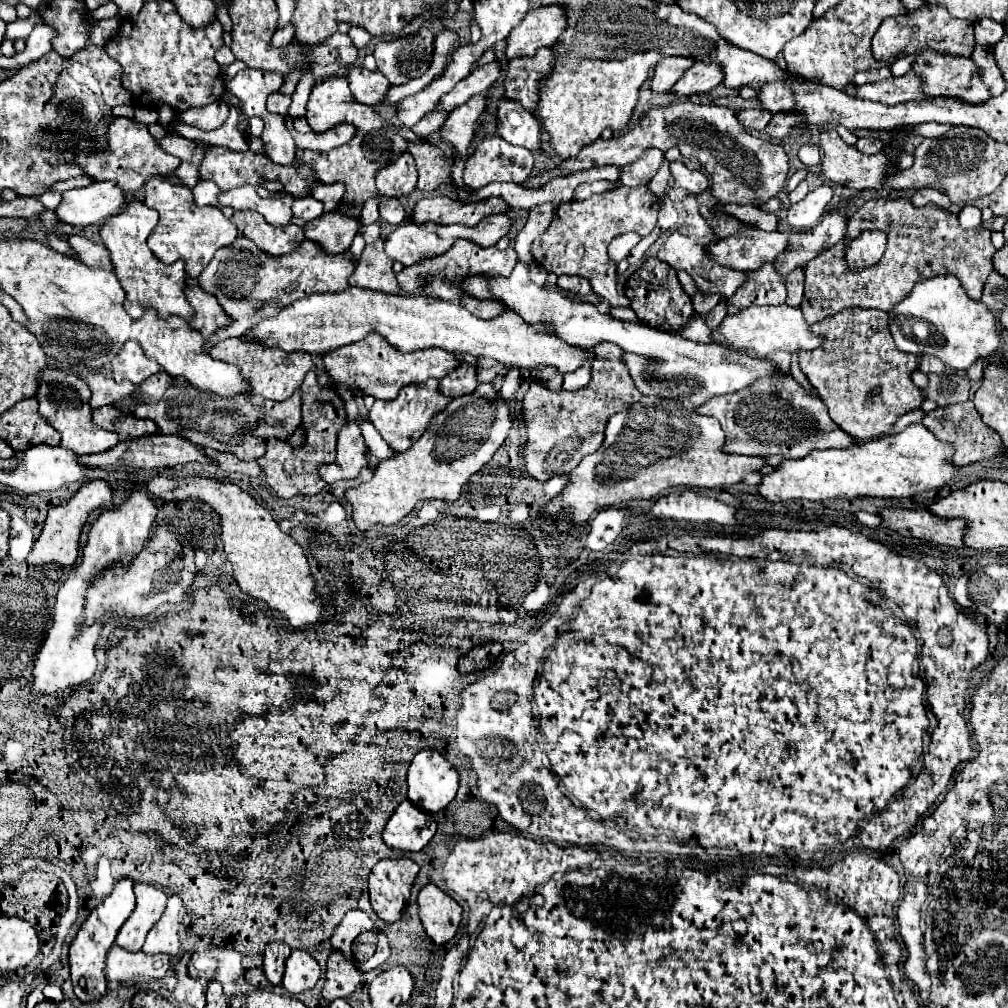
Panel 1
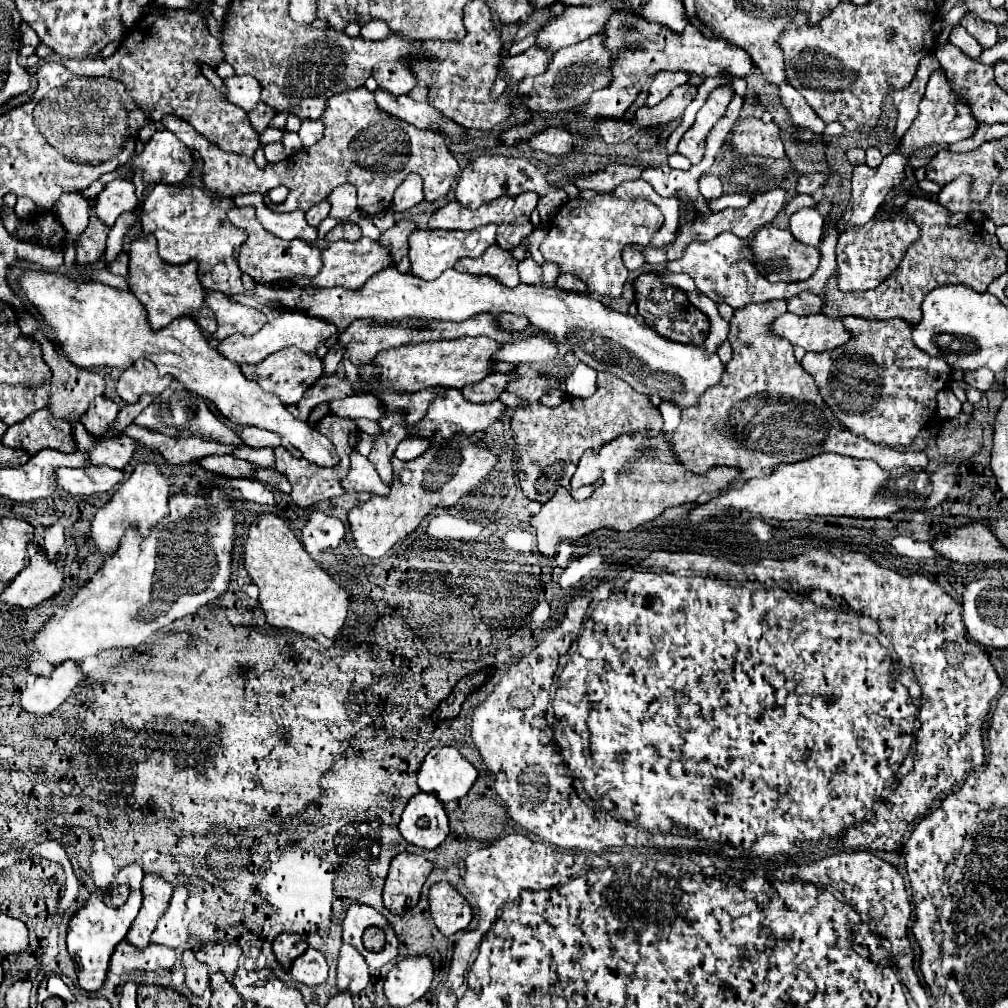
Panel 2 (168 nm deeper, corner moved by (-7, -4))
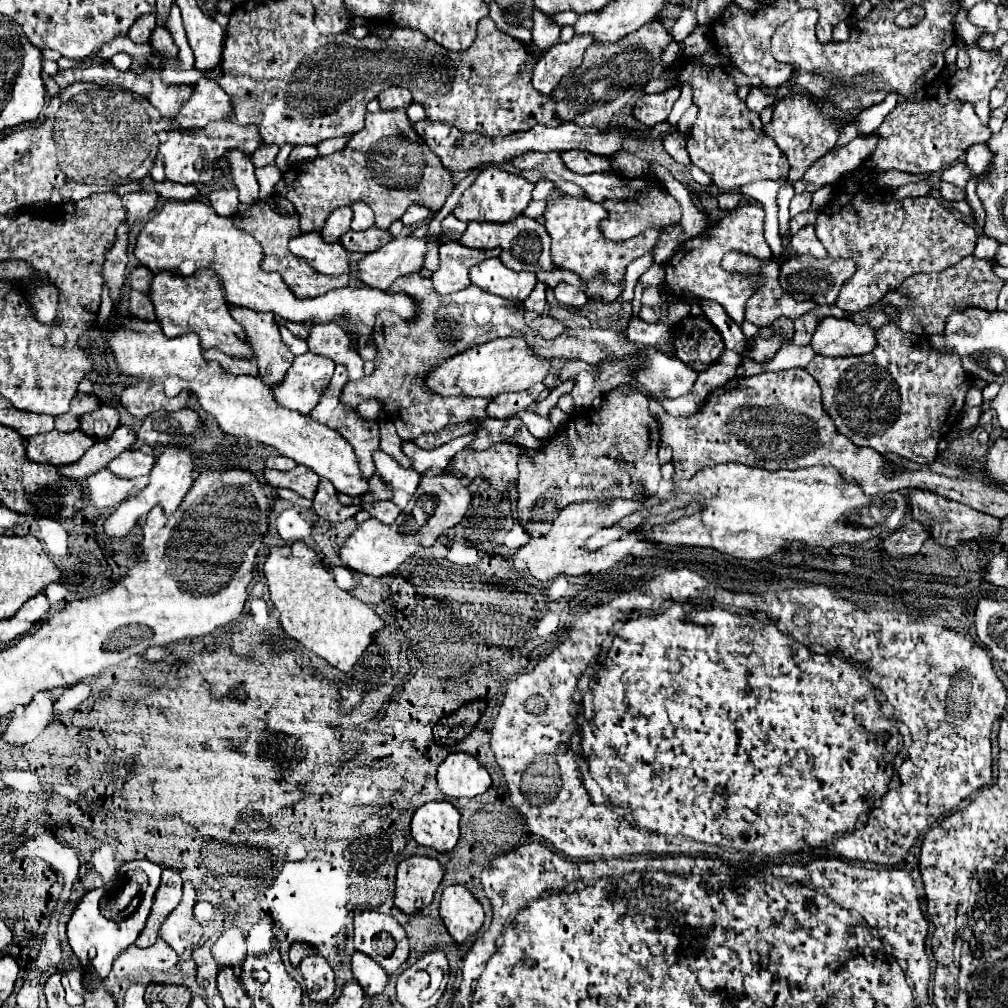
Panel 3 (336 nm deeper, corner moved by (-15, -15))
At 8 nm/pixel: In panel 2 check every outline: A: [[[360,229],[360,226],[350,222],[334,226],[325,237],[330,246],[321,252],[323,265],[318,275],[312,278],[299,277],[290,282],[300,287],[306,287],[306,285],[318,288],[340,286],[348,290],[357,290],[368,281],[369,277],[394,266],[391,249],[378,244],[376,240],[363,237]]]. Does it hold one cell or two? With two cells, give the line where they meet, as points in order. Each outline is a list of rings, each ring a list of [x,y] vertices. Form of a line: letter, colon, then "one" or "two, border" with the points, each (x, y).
A: two, border (362, 237), (355, 241), (337, 240), (330, 243)

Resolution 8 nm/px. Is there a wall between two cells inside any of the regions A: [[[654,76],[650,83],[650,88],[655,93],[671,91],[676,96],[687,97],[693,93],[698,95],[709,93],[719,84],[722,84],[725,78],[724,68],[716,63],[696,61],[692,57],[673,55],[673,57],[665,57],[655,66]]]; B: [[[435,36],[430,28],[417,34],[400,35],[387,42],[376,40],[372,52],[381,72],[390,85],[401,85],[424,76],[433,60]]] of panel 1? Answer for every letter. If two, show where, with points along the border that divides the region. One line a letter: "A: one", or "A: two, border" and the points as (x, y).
A: two, border (696, 61), (678, 79), (671, 90)
B: one

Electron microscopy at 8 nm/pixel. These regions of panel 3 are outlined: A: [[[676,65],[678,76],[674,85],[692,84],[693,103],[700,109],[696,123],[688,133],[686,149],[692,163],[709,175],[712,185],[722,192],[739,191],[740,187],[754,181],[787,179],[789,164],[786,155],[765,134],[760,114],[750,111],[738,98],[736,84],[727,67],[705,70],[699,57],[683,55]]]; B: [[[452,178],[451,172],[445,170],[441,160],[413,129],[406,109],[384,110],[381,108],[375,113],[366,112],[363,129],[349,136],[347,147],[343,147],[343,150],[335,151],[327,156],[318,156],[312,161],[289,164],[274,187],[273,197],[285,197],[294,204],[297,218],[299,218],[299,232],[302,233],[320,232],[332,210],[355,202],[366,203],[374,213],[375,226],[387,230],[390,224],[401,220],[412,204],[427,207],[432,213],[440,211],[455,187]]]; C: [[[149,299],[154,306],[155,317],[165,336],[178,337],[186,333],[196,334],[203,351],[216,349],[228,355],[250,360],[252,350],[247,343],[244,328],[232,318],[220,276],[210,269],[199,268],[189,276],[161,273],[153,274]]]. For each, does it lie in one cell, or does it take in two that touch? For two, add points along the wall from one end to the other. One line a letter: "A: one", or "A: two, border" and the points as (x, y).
A: one
B: one
C: one

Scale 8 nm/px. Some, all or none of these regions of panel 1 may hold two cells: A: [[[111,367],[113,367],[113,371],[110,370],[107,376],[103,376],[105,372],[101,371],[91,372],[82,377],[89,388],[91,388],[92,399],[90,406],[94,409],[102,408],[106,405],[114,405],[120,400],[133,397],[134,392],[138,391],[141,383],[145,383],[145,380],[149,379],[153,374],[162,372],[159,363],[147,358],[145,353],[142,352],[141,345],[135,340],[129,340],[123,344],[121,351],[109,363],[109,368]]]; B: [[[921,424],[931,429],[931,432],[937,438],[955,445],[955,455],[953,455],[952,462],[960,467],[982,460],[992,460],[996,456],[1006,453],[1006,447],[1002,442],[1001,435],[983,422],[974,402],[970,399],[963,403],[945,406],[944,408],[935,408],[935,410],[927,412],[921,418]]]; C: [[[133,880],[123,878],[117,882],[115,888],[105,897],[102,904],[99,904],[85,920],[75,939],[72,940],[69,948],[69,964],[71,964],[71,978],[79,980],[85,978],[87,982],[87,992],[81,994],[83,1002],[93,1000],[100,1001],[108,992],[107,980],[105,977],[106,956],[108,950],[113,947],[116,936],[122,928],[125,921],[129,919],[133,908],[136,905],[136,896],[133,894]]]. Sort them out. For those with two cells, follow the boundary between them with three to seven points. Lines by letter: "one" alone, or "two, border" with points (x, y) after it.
A: two, border (110, 373), (117, 382), (124, 379), (138, 386)
B: one
C: one

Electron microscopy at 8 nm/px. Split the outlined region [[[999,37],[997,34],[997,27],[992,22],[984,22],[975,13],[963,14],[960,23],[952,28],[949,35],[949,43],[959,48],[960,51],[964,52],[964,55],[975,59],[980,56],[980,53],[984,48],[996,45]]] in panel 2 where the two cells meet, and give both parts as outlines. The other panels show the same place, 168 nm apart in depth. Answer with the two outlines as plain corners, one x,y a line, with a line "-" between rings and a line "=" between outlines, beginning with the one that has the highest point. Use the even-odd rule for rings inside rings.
975,13
963,14
960,23
980,47
987,48
996,45
999,40
997,27
992,22
984,22
=
961,24
954,26
949,35
949,43
959,48
964,52
964,55
975,59
980,56
983,51
983,47
976,43
976,40
972,36
965,32
965,28
961,27

